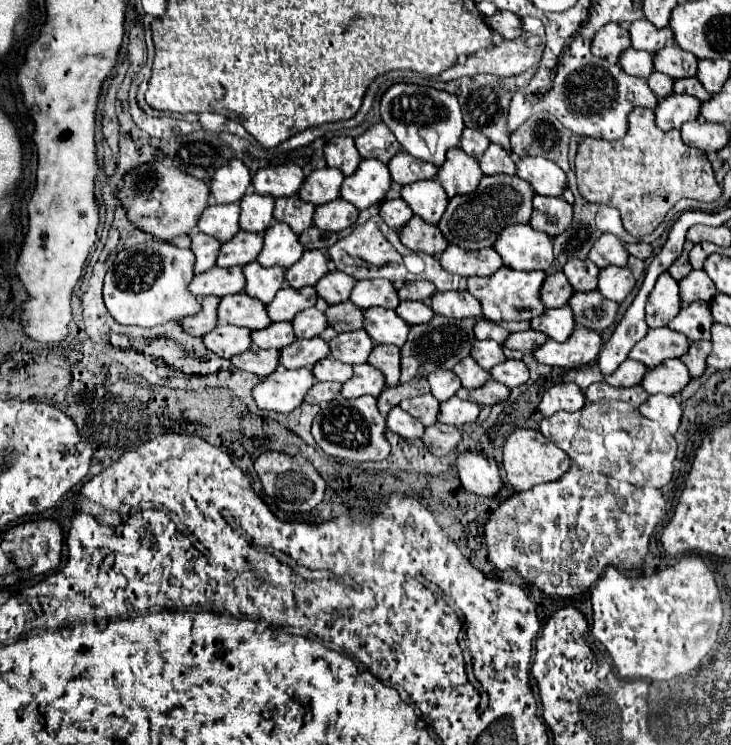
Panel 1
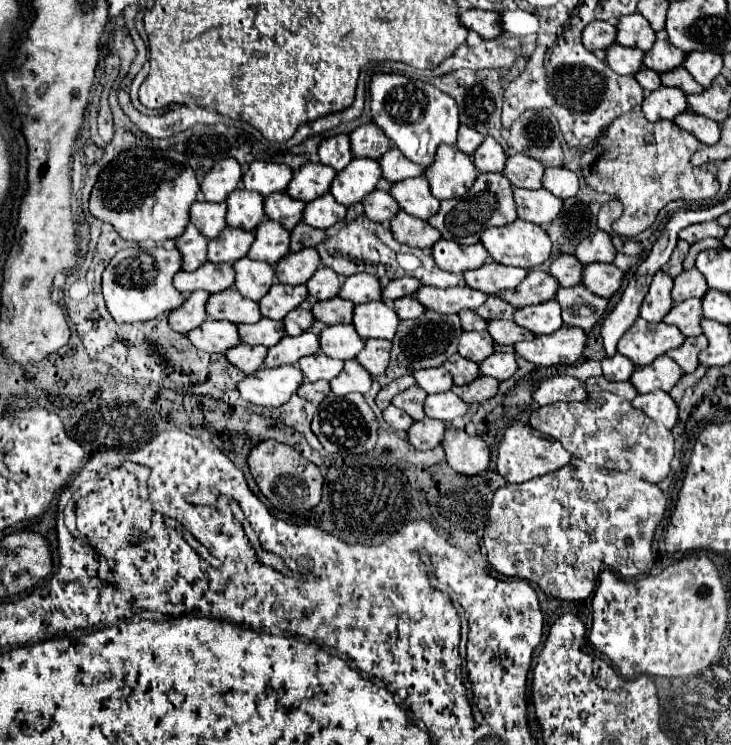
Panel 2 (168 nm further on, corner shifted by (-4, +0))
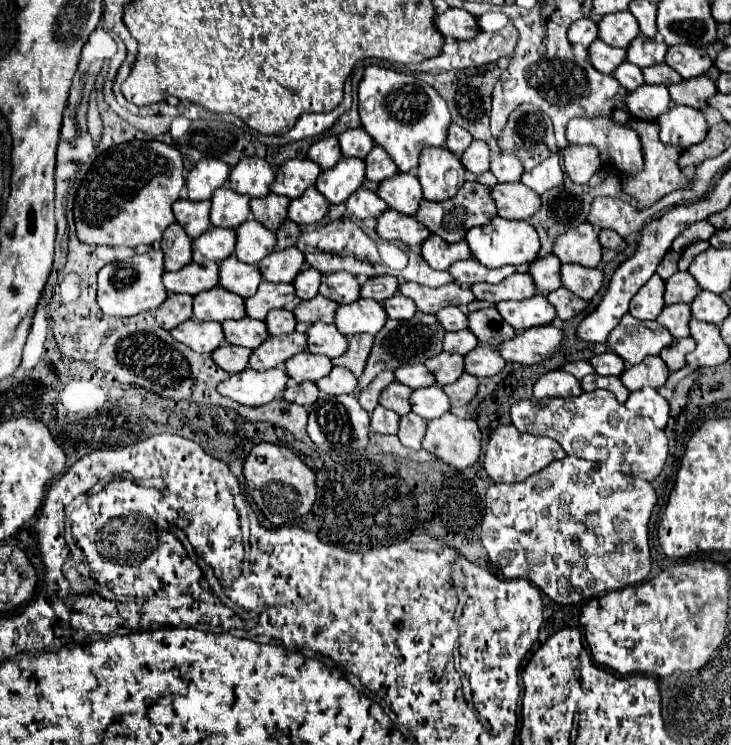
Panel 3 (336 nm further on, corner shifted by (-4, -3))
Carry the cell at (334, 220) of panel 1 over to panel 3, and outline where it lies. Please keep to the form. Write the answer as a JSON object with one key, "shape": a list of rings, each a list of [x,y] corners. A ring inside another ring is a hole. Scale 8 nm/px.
{"shape":[[[308,188],[300,198],[290,202],[288,218],[300,226],[310,226],[322,222],[322,218],[328,216],[328,210],[330,210],[328,200],[324,200],[324,196],[316,192],[316,188]]]}

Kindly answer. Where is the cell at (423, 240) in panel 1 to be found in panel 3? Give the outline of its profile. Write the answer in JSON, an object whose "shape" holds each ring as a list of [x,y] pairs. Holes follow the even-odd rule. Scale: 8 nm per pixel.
{"shape":[[[390,208],[378,218],[376,232],[388,242],[400,240],[408,246],[420,246],[430,236],[428,228],[424,228],[424,224],[420,224],[414,216],[406,216]]]}

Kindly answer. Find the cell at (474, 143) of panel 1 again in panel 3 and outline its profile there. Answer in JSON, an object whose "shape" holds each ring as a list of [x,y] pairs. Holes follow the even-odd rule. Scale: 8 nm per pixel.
{"shape":[[[456,124],[450,126],[450,130],[448,130],[448,140],[446,140],[446,148],[448,148],[450,152],[454,152],[456,156],[460,156],[460,154],[470,146],[470,142],[472,142],[472,136],[470,136],[468,130],[464,130],[464,128],[456,126]]]}

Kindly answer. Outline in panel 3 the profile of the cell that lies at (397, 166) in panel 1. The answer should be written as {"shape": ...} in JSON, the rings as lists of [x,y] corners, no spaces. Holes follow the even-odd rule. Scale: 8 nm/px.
{"shape":[[[374,146],[364,162],[366,162],[366,178],[368,180],[384,182],[390,176],[400,174],[396,164],[392,164],[392,160],[388,160],[388,152],[384,152],[384,148],[380,148],[380,146]]]}

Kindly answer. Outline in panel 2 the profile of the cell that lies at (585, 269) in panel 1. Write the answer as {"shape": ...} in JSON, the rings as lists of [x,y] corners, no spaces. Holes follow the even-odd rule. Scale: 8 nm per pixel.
{"shape":[[[560,255],[552,261],[548,271],[562,287],[574,287],[580,283],[580,261],[574,261],[572,255]]]}

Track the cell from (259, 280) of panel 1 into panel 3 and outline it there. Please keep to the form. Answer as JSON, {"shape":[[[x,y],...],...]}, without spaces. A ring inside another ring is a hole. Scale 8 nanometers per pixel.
{"shape":[[[234,254],[220,262],[220,286],[228,292],[234,292],[242,298],[254,296],[256,288],[260,286],[262,276],[258,266],[242,264]]]}

